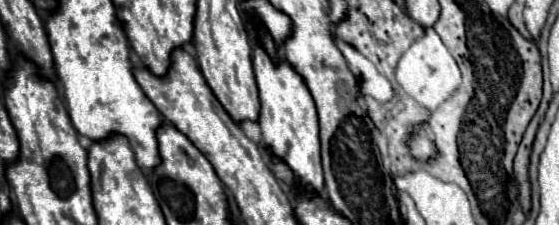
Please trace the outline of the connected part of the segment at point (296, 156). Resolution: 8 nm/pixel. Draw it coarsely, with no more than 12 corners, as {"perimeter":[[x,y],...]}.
{"perimeter":[[253,47],[259,147],[323,191],[319,119],[287,61]]}

